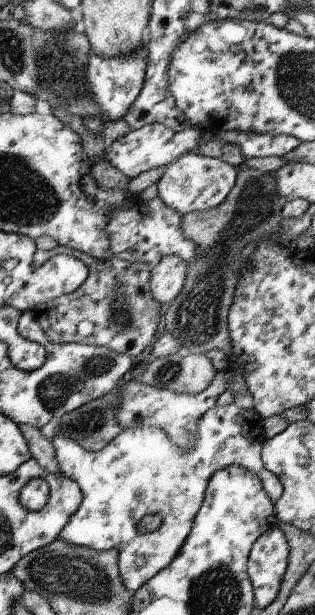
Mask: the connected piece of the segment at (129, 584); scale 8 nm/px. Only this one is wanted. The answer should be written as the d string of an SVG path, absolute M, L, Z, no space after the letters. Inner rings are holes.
M231 403L229 405L216 405L214 408L207 410L198 421L197 428L197 440L194 441L193 448L184 450L180 449L178 445L175 445L171 438L167 435L167 432L164 432L164 429L158 427L140 427L140 428L129 428L124 429L121 433L107 444L102 450L96 452L90 452L86 449L83 449L80 444L71 438L65 437L62 434L58 434L53 438L54 450L56 451L56 460L59 464L60 473L70 480L73 480L78 484L80 490L83 494L82 502L80 503L80 508L70 517L70 520L64 525L64 528L59 534L59 538L62 539L65 543L70 543L71 545L82 545L98 552L113 550L117 552L117 565L119 568L120 578L122 584L131 592L136 592L141 586L144 586L155 574L158 574L162 569L165 569L175 558L176 555L180 552L180 548L184 544L186 537L190 534L192 530L192 525L197 515L197 512L202 506L204 495L206 492L206 487L208 481L211 479L214 472L219 471L221 468L230 467L232 465L240 465L246 470L249 470L251 473L254 473L257 477L260 477L261 483L263 484L264 490L268 493L270 500L275 504L275 502L282 496L284 487L280 482L280 479L270 472L263 463L261 459L261 448L263 447L263 441L266 439L263 431L263 427L260 424L260 416L254 410L246 410L238 408L236 404ZM144 515L160 515L161 516L161 525L154 532L142 533L139 530L139 524L143 519Z

